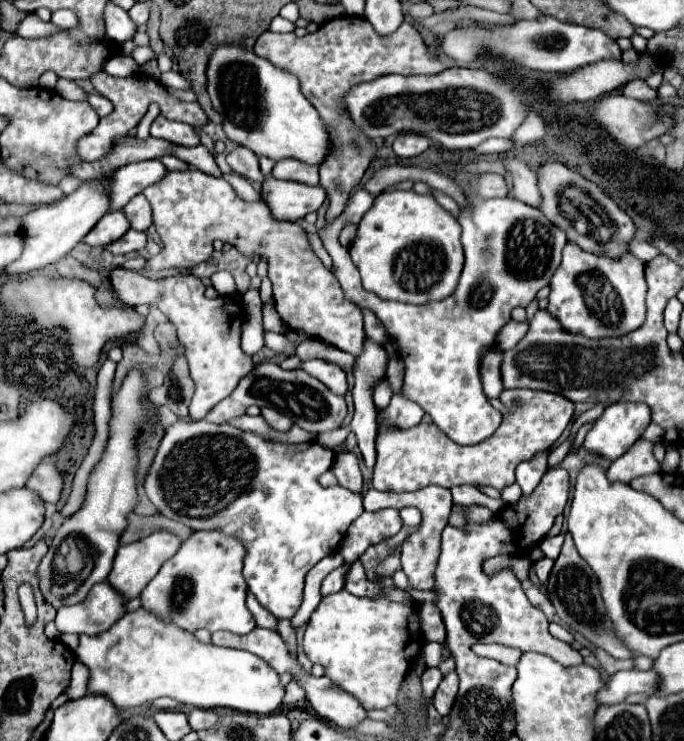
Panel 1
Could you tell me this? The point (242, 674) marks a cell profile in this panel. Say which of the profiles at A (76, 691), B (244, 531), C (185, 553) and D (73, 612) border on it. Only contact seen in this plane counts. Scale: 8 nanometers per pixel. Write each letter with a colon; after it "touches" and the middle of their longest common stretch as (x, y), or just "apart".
A: touches (89, 673)
B: apart
C: touches (167, 619)
D: touches (103, 631)

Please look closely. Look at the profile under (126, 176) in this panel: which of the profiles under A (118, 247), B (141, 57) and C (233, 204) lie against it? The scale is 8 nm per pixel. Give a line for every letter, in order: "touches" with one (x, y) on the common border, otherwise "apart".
A: apart
B: apart
C: touches (154, 183)

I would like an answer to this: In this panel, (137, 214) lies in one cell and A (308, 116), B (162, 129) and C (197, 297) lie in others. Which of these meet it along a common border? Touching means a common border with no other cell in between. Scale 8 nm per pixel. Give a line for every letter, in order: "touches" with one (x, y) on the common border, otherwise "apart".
A: apart
B: apart
C: apart

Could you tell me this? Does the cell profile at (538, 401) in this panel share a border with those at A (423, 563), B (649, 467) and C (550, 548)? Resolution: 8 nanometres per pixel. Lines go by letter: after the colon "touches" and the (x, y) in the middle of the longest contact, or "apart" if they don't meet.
A: touches (410, 491)
B: apart
C: apart

